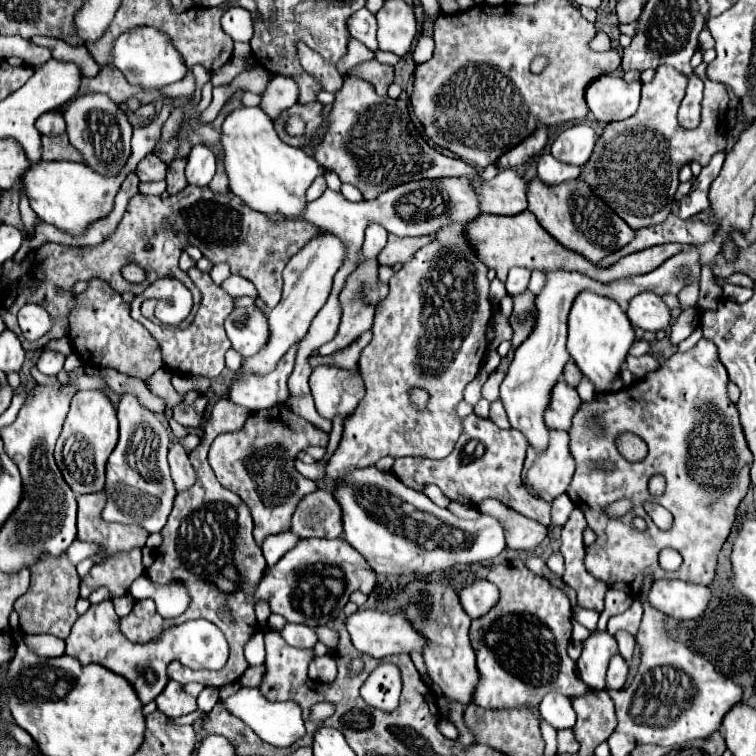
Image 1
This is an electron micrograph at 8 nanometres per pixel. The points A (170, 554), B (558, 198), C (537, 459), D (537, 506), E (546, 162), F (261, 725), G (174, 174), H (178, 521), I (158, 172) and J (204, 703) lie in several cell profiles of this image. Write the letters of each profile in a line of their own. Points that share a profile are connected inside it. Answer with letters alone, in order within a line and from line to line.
A H
B
C
D
E
F
G
I
J

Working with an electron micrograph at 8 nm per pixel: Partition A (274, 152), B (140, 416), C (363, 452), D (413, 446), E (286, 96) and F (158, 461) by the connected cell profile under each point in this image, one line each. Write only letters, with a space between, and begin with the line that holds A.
A
B F
C D
E

